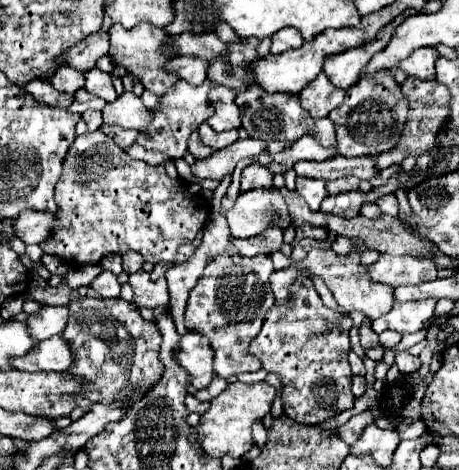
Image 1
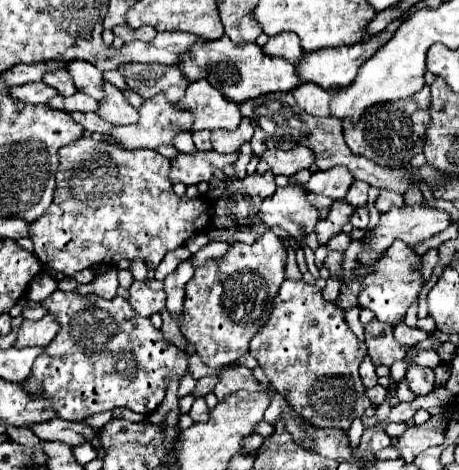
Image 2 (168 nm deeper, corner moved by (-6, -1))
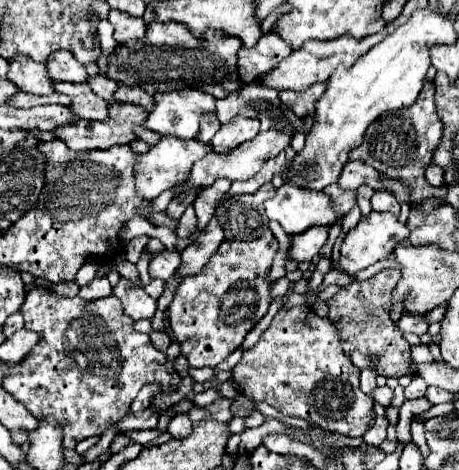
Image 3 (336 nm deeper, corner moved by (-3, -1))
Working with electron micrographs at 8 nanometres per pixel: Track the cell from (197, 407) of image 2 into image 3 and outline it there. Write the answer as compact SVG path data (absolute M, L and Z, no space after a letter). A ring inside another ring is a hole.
M178 413L168 425L168 431L172 437L188 437L194 431L194 421L188 413Z

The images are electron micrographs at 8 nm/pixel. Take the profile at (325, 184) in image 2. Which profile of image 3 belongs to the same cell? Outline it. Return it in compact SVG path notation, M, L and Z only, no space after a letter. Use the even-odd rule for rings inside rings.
M348 161L344 165L344 171L340 173L338 185L342 189L358 189L360 185L370 185L374 191L384 191L384 185L380 183L380 171L376 171L374 167L360 163L360 161Z

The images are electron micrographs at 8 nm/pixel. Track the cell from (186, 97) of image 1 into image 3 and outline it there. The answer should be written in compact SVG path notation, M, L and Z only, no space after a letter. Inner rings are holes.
M112 103L110 115L104 121L86 121L86 119L74 119L68 125L56 127L54 135L62 139L70 149L74 151L92 151L92 149L110 149L114 145L130 145L136 141L134 127L142 127L148 119L148 111L144 107L134 107L132 103Z

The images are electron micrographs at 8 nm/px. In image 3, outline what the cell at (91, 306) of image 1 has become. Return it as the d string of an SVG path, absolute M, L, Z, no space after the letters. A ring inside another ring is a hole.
M32 289L20 307L26 327L40 335L36 347L16 365L4 379L2 387L20 401L38 419L56 419L64 431L64 447L74 449L78 441L102 435L106 425L128 415L130 403L136 399L144 385L160 385L162 393L178 391L182 377L168 369L168 357L164 351L152 347L150 337L134 329L134 319L128 319L120 307L120 299L114 295L84 301L80 297L64 297L46 289Z

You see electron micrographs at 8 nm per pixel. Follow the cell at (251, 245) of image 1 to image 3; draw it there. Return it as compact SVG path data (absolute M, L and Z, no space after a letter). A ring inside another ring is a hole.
M282 277L271 285L270 296L272 300L282 297L286 294L290 286L290 281L287 277Z

